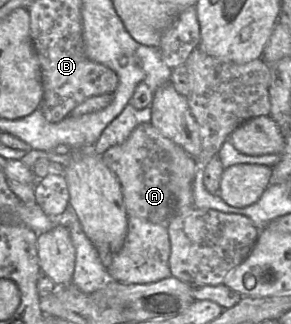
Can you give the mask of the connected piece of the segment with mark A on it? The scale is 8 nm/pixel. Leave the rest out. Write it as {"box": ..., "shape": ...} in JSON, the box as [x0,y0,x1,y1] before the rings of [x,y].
{"box":[102,122,197,225],"shape":[[[150,122],[138,125],[121,144],[112,146],[102,155],[103,162],[120,181],[124,206],[128,216],[137,217],[151,223],[166,225],[176,214],[177,208],[193,207],[193,181],[197,170],[196,159],[180,145],[165,137]]]}

